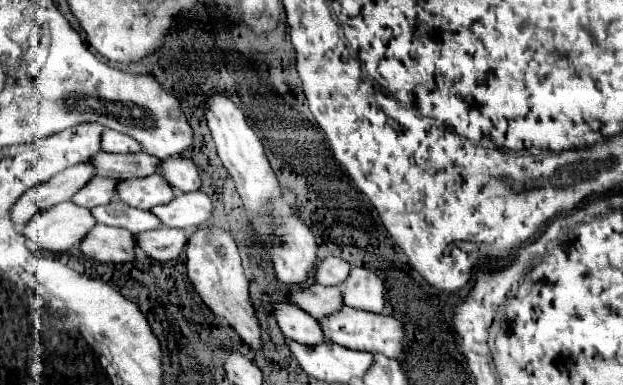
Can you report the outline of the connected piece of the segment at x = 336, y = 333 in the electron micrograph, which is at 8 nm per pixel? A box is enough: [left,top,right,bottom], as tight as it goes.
[320,306,404,358]

